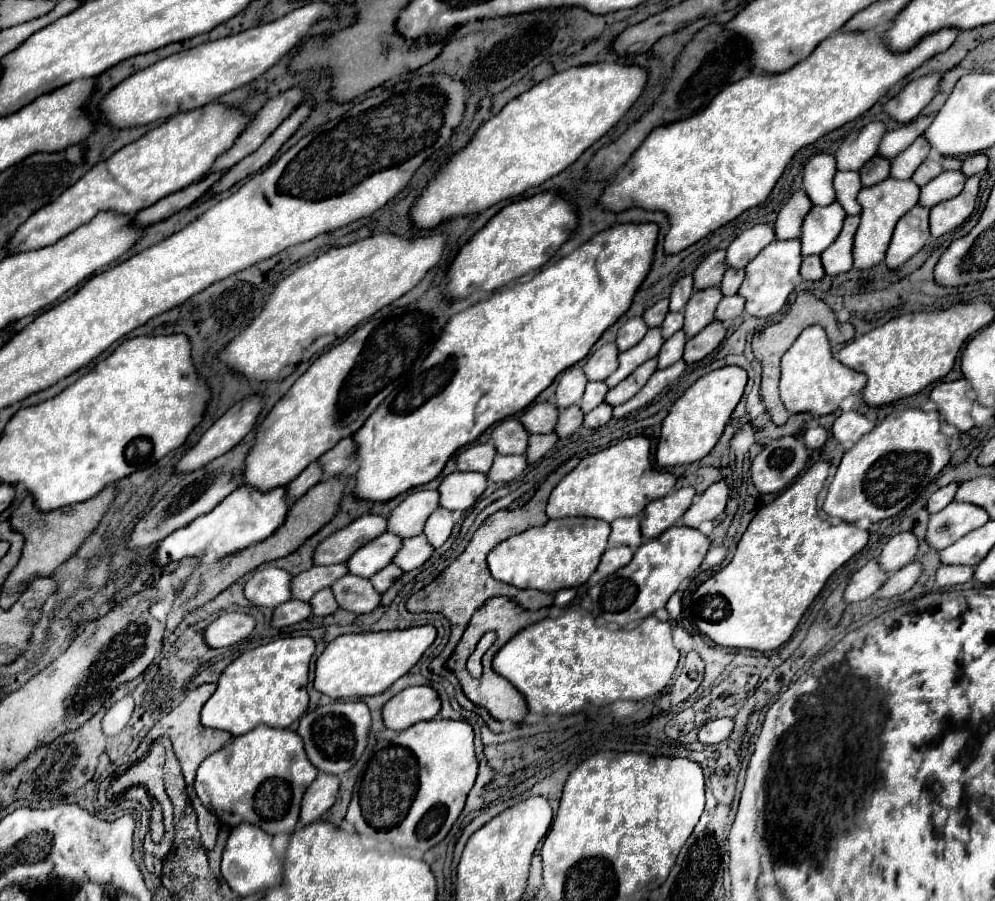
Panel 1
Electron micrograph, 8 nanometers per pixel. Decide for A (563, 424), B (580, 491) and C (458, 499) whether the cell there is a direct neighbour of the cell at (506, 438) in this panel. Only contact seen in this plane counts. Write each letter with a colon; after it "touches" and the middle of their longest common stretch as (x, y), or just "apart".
A: apart
B: apart
C: apart

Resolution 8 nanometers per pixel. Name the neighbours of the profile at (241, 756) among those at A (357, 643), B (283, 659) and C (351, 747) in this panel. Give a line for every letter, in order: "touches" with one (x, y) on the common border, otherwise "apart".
A: apart
B: touches (257, 726)
C: touches (305, 752)

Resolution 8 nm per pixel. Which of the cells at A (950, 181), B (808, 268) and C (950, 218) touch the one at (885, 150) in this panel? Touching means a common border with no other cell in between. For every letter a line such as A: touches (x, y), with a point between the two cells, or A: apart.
A: apart
B: apart
C: apart

